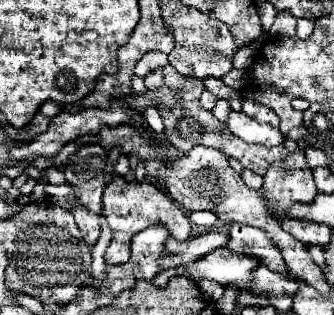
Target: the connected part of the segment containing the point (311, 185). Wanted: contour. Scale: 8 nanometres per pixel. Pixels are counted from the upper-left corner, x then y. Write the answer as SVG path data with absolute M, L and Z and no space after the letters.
M302 149L288 153L284 159L270 165L264 175L264 193L270 199L268 209L282 215L284 209L302 201L310 203L316 197L316 183Z

